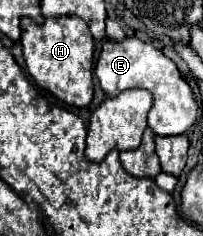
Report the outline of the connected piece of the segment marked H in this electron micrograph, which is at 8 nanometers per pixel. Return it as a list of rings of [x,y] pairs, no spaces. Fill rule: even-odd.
[[[78,16],[66,18],[46,18],[42,26],[30,18],[22,18],[22,38],[26,70],[33,81],[52,92],[56,98],[70,106],[88,106],[94,94],[92,84],[92,62],[94,62],[94,38],[86,22]]]

